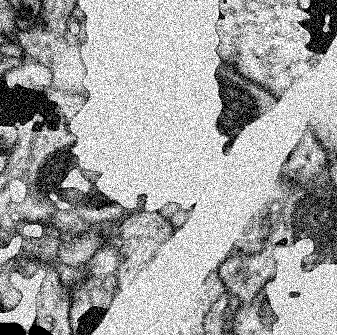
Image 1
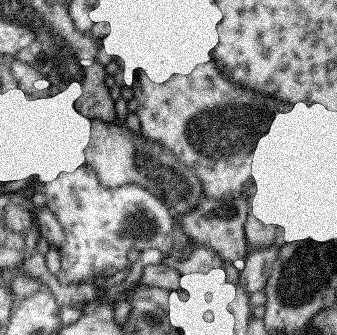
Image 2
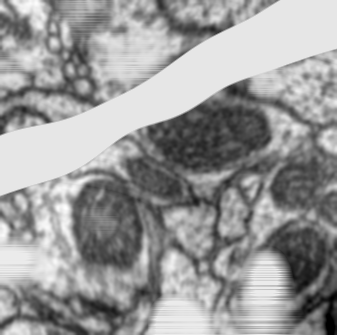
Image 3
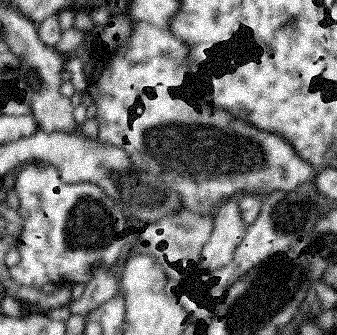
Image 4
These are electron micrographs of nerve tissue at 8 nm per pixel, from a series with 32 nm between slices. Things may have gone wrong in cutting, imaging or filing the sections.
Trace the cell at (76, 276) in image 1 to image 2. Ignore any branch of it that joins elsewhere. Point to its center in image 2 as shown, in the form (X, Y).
(121, 311)

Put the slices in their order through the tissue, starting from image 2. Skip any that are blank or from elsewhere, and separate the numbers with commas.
2, 4, 3, 1

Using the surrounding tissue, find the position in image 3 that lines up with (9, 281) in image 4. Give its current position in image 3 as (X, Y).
(26, 286)

